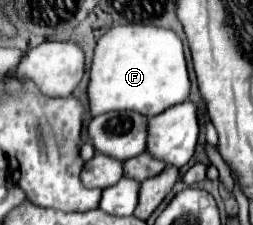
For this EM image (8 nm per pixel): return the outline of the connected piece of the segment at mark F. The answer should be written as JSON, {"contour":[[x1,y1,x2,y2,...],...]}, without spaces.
{"contour":[[146,24,110,28,96,42,86,94,92,116,112,110,134,110,150,118,184,102,190,94,190,80,182,40,172,30]]}

